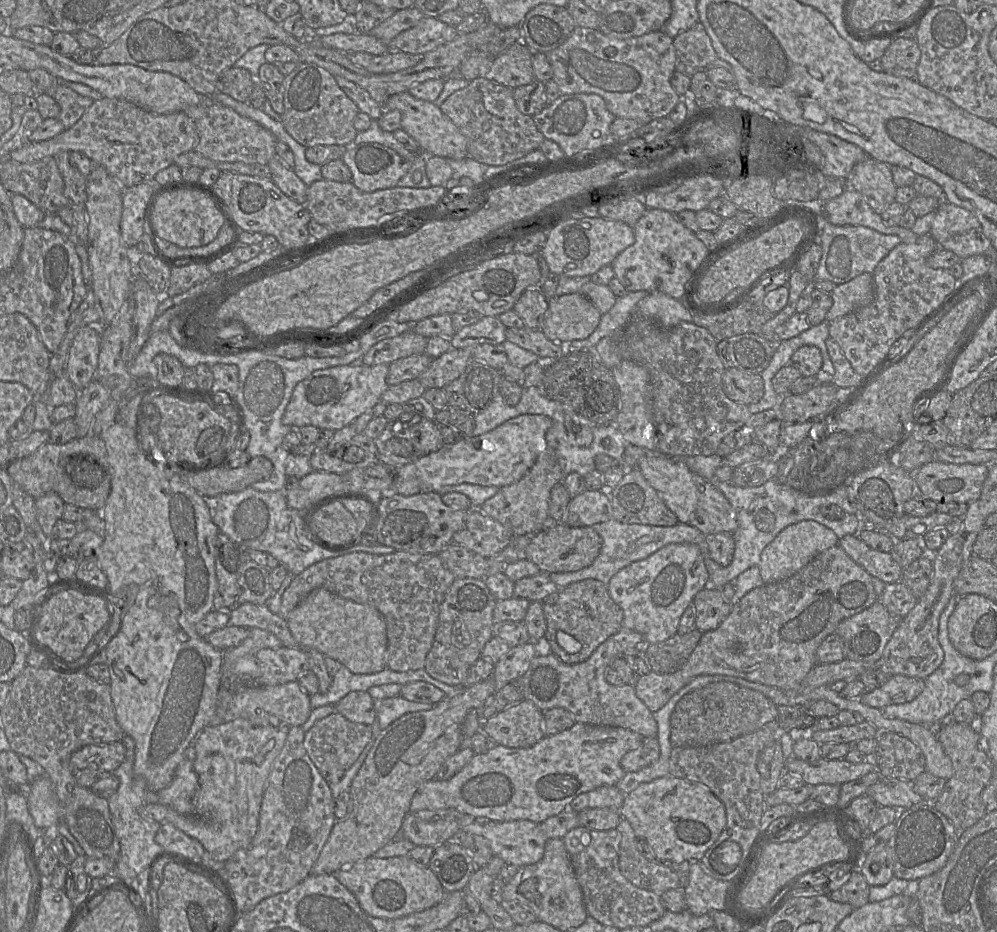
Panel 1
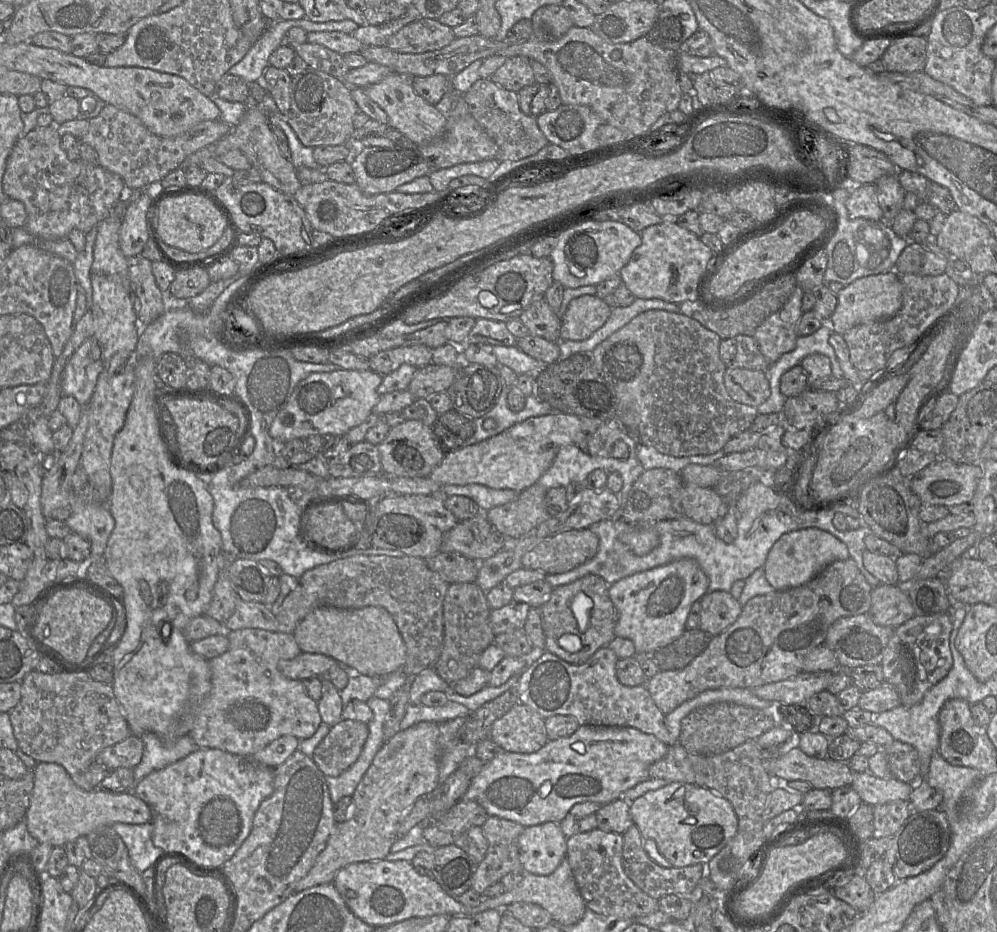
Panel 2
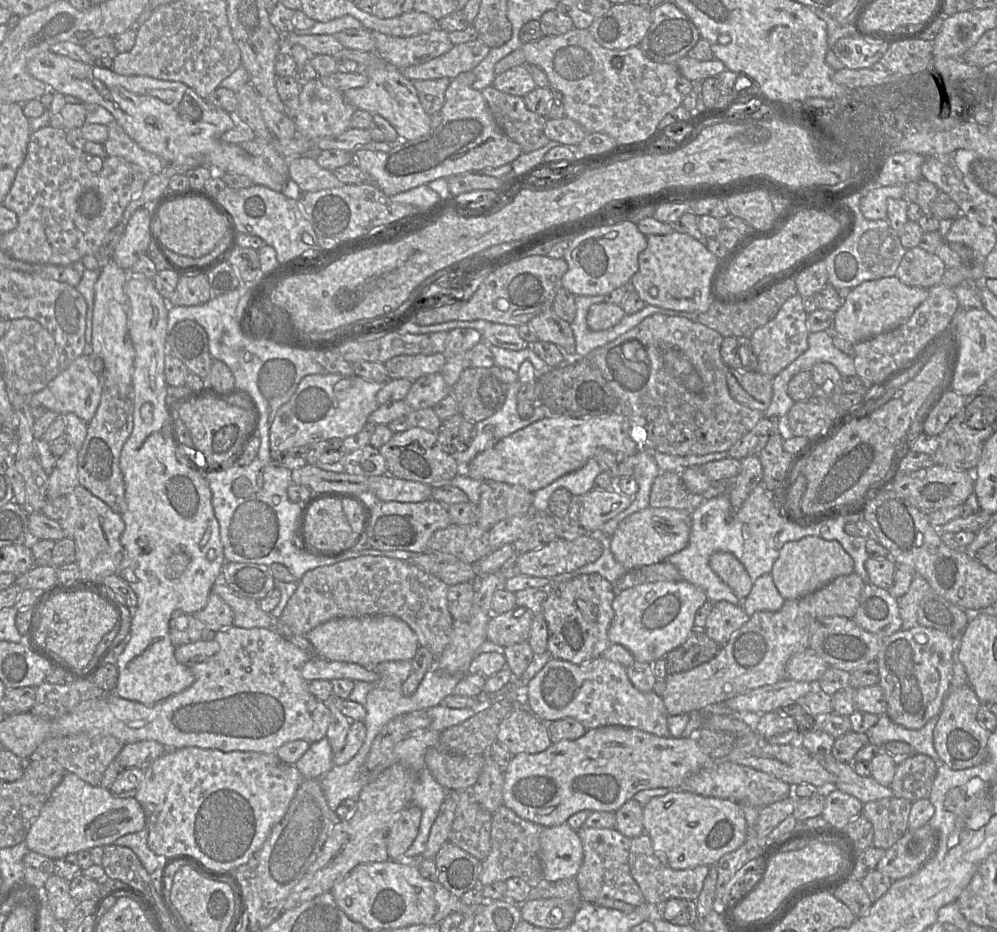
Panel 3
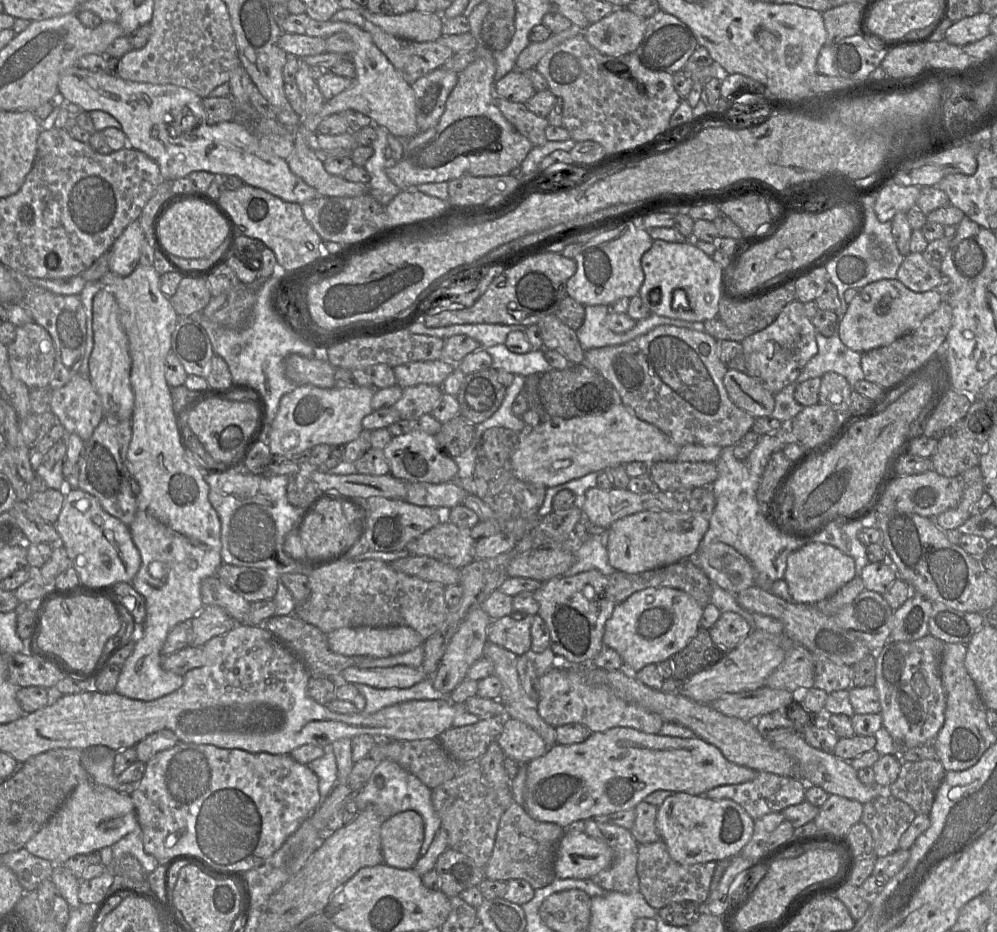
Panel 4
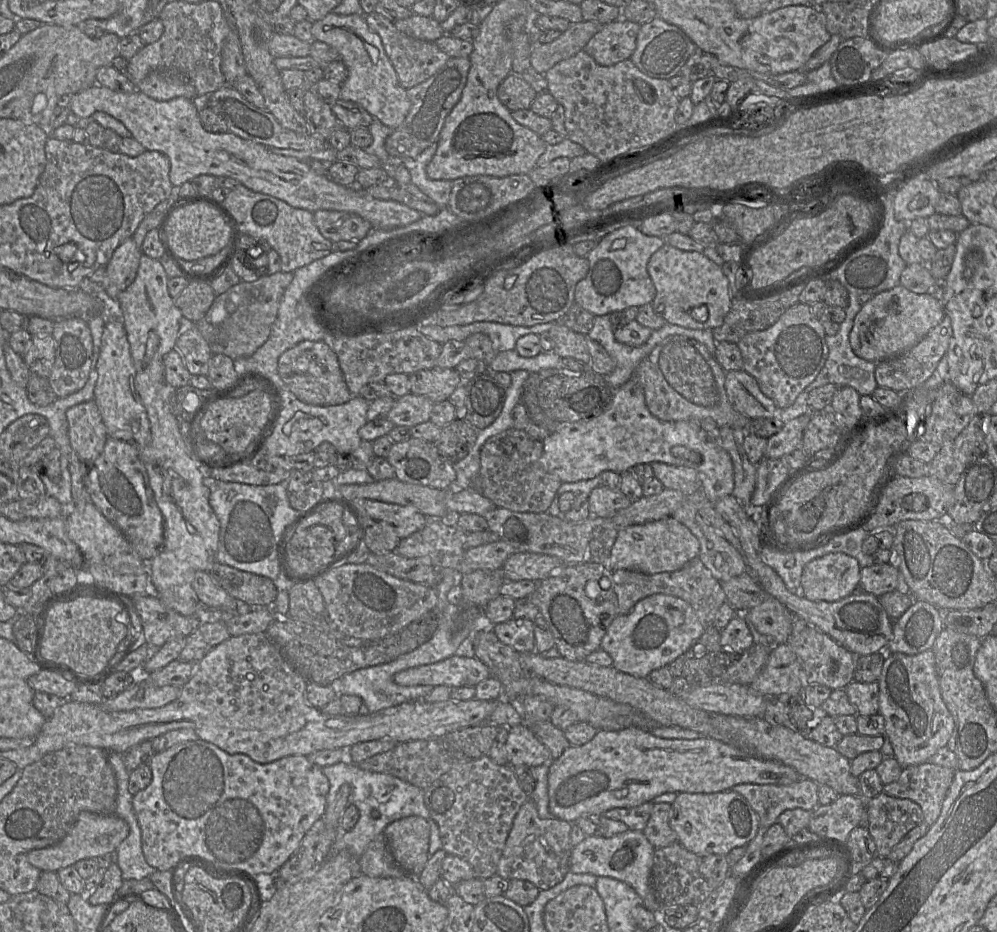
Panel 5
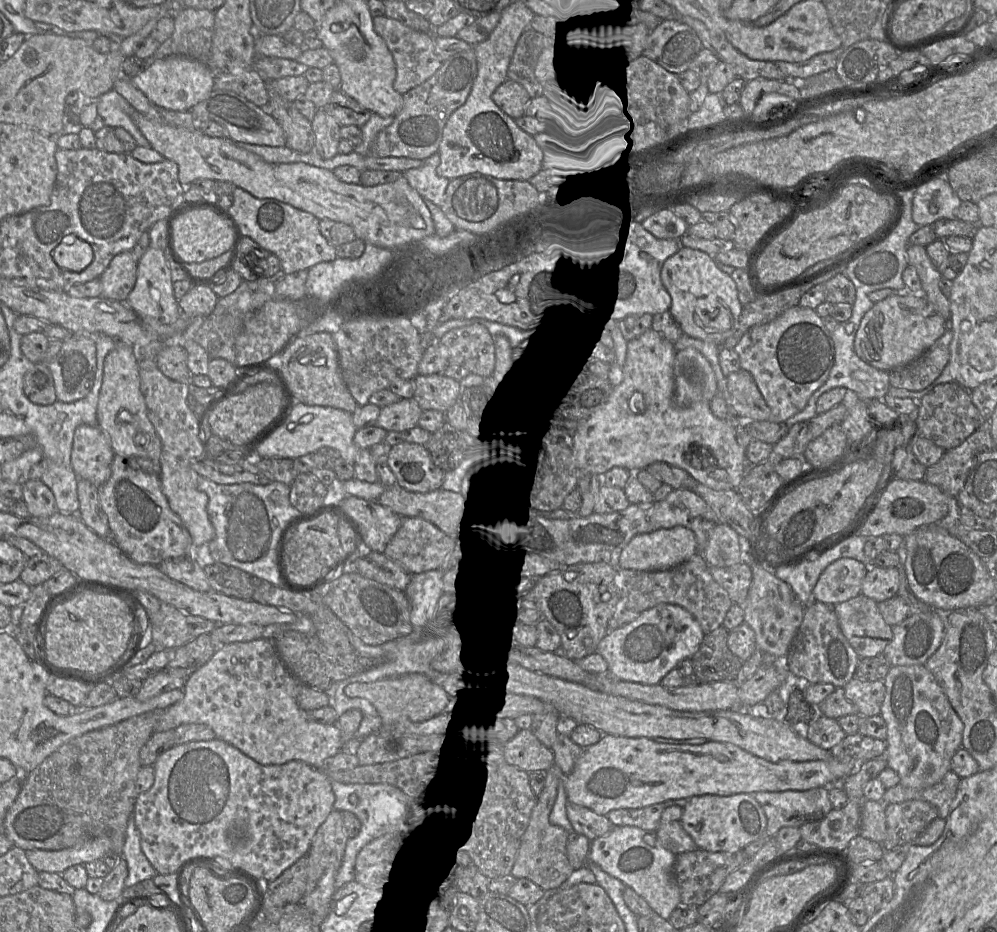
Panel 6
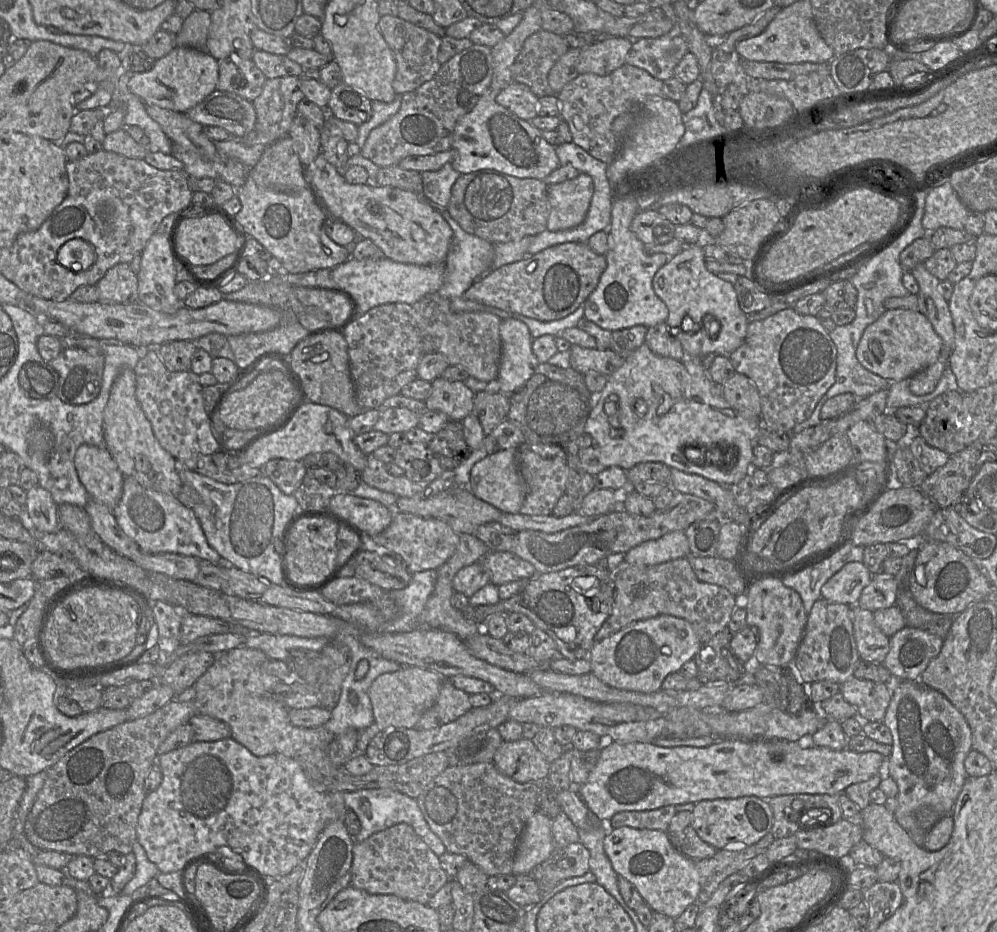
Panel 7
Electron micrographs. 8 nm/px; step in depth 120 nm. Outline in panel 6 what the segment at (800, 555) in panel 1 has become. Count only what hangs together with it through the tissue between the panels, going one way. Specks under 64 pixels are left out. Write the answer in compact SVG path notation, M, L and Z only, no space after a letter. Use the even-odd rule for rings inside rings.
M840 558L820 574L812 591L812 599L835 605L861 594L868 566L852 558Z

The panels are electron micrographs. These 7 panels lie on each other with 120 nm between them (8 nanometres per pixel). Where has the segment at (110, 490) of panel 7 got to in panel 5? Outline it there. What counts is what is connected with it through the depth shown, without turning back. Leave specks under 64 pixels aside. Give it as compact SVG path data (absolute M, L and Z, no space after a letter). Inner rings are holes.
M94 400L72 406L66 411L68 436L73 454L91 465L103 452L106 427Z

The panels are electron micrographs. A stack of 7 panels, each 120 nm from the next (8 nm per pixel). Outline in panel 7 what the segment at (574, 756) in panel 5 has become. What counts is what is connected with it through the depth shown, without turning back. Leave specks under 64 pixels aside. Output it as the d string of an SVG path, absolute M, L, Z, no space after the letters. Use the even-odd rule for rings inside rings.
M725 739L715 742L707 747L697 748L688 746L679 746L672 748L659 747L652 743L618 743L613 741L605 741L601 748L600 759L595 768L590 773L587 782L583 785L574 785L575 789L581 799L584 801L588 809L601 821L609 821L616 813L623 811L646 811L654 810L664 806L698 803L703 800L715 799L735 799L745 796L755 796L760 799L769 799L781 795L793 794L828 794L831 796L838 796L842 794L845 789L855 783L864 782L874 775L883 774L885 770L887 758L882 754L874 751L869 752L854 752L849 749L832 750L826 747L801 748L797 742L792 742L782 739Z

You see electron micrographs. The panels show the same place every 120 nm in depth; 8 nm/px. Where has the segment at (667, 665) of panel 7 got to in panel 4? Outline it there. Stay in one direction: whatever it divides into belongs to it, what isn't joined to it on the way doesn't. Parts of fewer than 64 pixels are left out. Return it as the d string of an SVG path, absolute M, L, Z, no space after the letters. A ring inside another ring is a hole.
M670 587L646 588L615 605L611 617L605 624L603 645L615 650L622 658L623 668L635 674L646 665L657 664L681 651L700 628L702 613L703 608L682 590Z

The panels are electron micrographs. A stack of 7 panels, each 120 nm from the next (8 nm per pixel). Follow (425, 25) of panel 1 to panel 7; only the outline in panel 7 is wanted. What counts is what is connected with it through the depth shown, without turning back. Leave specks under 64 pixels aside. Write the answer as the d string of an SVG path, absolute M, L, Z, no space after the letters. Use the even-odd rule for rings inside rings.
M391 15L380 16L378 28L396 61L396 75L392 87L397 95L415 90L436 75L442 65L437 59L441 45L439 36L398 16Z

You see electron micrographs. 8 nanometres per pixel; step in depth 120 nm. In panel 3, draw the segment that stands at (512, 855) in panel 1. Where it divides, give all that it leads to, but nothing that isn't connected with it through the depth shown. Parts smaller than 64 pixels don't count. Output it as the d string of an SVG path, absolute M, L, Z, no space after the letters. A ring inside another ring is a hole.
M566 822L545 827L540 834L540 859L544 881L575 878L583 860L577 831Z

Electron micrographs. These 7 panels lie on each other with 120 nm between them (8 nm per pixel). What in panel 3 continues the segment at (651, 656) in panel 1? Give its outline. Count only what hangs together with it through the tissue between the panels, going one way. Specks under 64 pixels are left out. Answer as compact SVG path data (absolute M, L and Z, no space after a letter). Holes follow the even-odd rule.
M693 629L684 643L665 656L667 675L689 671L713 659L721 645L708 637L704 629Z

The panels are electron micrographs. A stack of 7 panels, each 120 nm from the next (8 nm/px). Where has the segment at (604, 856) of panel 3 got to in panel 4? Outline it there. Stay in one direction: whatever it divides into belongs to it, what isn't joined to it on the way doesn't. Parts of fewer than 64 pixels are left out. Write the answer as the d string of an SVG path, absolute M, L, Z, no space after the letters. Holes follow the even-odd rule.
M588 819L584 824L586 835L601 840L614 852L609 868L594 875L591 880L606 891L634 893L639 891L637 874L638 845L630 830Z

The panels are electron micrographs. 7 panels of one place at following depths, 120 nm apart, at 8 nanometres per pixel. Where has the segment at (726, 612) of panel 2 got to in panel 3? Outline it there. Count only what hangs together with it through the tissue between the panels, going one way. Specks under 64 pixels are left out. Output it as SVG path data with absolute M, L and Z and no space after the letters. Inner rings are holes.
M719 601L712 606L706 619L704 632L719 645L723 645L749 618L740 605Z

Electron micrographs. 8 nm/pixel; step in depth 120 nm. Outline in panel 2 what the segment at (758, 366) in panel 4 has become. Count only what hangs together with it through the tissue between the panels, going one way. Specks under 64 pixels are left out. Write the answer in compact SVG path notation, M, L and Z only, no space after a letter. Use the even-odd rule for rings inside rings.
M796 286L783 307L766 318L756 329L754 339L769 363L792 351L797 342L797 324L803 314L804 290Z

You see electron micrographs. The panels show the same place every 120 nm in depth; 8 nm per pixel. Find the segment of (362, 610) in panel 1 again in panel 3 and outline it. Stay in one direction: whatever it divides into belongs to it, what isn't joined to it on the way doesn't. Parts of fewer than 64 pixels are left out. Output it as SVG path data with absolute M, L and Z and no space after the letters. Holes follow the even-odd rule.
M392 615L329 620L312 629L306 637L316 657L356 663L363 667L373 667L385 661L411 660L420 647L417 636L409 625Z

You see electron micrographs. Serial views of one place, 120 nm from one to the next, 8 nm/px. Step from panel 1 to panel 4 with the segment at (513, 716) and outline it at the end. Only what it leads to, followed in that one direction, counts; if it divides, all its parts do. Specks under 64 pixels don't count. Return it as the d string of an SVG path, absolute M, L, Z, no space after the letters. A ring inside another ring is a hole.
M507 718L502 732L496 739L506 757L521 764L527 764L543 756L548 747L544 740L527 724Z

